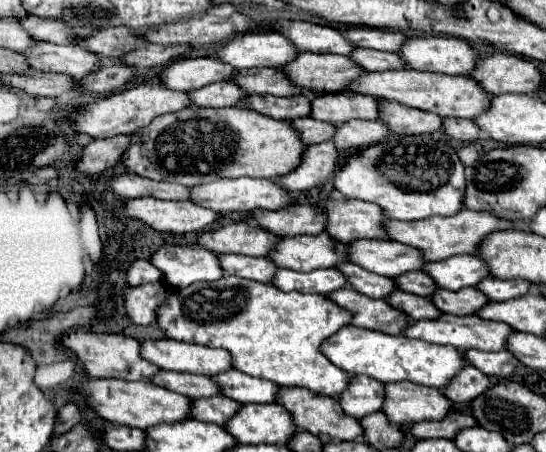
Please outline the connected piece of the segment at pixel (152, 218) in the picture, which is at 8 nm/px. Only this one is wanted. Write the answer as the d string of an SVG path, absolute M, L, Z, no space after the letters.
M154 197L128 199L124 215L162 233L194 233L218 219L218 213L198 207L192 201L162 201Z

